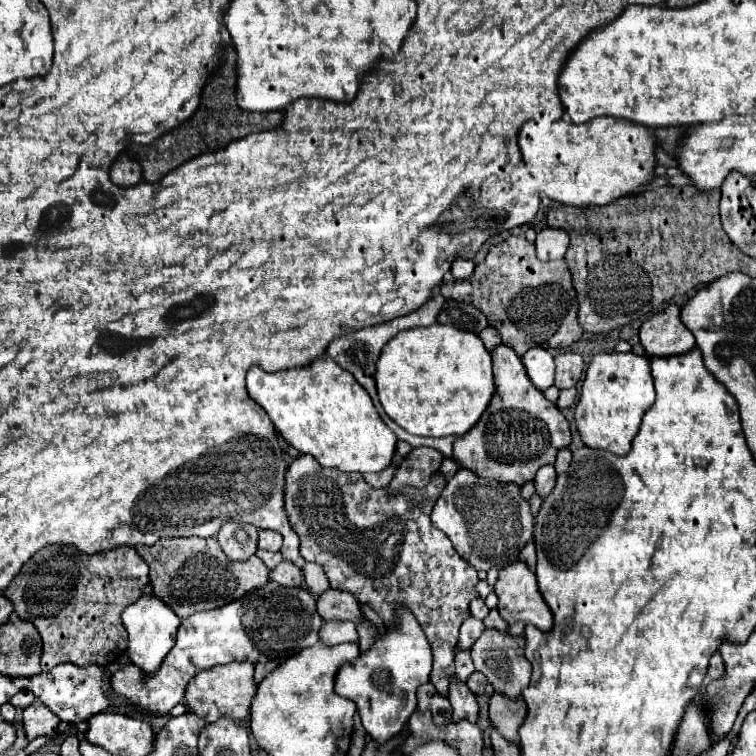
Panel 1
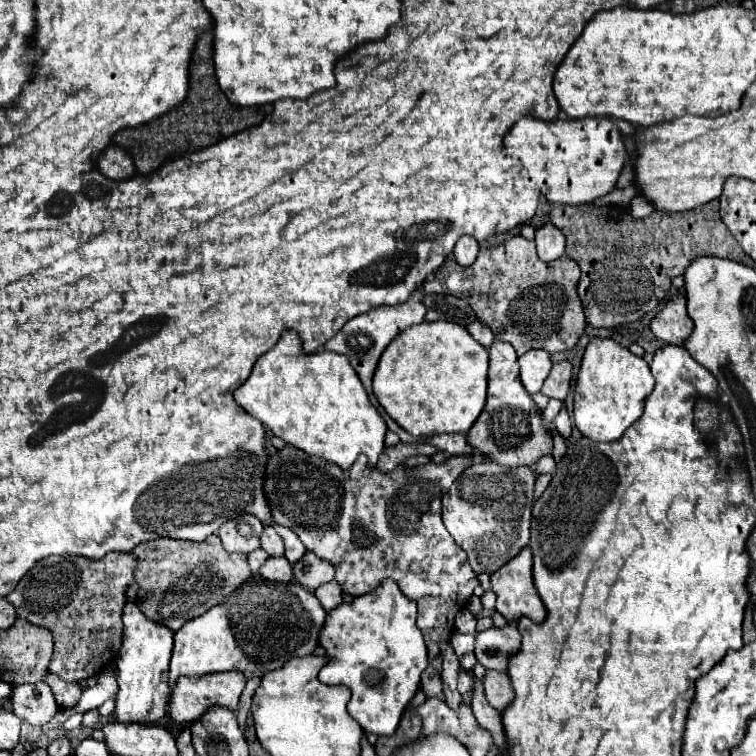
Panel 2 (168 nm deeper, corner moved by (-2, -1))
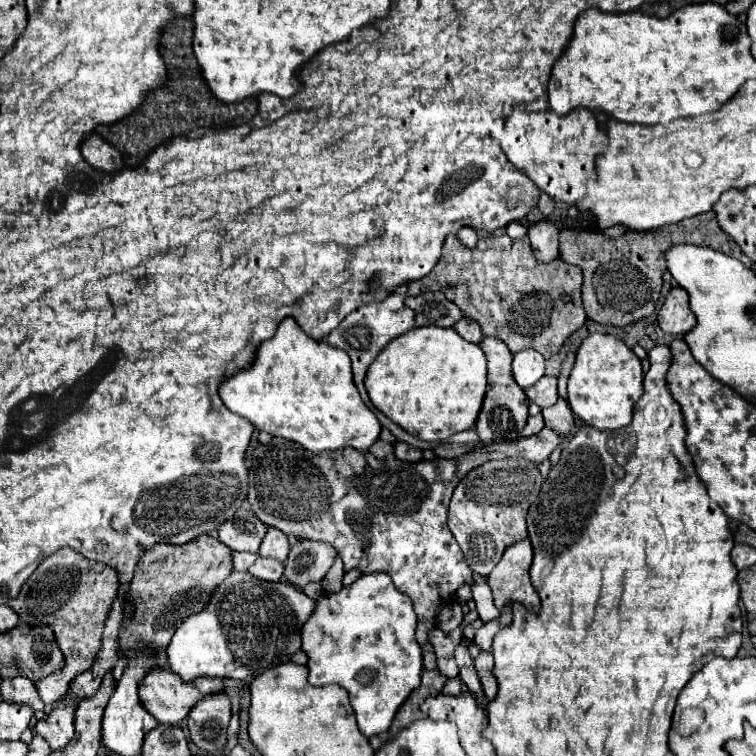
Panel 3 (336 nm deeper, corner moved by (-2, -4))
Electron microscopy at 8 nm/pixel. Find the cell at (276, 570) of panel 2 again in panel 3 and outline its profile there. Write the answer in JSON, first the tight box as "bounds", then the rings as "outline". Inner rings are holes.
{"bounds":[249,558,283,582],"outline":[[[257,558],[251,566],[249,566],[249,574],[253,574],[259,580],[267,580],[267,582],[279,582],[283,578],[283,564],[271,558]]]}

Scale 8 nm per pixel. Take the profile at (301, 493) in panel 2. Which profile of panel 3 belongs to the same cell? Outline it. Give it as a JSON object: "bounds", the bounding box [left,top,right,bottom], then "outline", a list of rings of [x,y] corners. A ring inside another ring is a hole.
{"bounds":[247,428,563,646],"outline":[[[543,428],[531,438],[519,438],[513,442],[493,442],[487,448],[473,450],[461,456],[461,462],[447,458],[403,462],[395,454],[385,456],[385,460],[371,456],[371,452],[357,452],[355,448],[341,448],[337,452],[309,452],[297,442],[285,438],[273,438],[271,444],[257,444],[247,452],[249,470],[249,492],[247,502],[253,514],[265,524],[279,528],[285,534],[297,538],[315,538],[333,544],[345,564],[345,570],[361,568],[369,572],[385,572],[393,578],[399,592],[413,600],[417,614],[417,640],[421,646],[427,644],[427,630],[435,626],[435,612],[441,604],[451,602],[451,596],[461,584],[473,584],[473,572],[465,564],[461,548],[447,528],[447,508],[451,494],[459,480],[473,468],[481,466],[485,460],[501,460],[507,456],[527,458],[535,464],[549,458],[549,454],[563,442],[563,438],[551,430]]]}

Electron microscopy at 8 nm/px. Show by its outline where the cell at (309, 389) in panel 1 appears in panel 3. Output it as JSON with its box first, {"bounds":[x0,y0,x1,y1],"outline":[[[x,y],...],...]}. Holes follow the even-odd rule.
{"bounds":[219,316,381,452],"outline":[[[291,316],[283,318],[275,334],[257,346],[255,360],[245,372],[235,372],[231,378],[221,382],[219,396],[229,410],[247,418],[257,430],[293,440],[309,452],[337,450],[345,446],[365,452],[371,448],[381,432],[377,416],[363,404],[353,384],[349,356],[341,348],[335,348],[325,340],[313,340],[311,336],[307,336]]]}

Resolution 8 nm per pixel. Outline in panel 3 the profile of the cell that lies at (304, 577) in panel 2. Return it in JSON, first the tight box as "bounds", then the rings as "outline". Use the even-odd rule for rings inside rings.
{"bounds":[285,538,337,588],"outline":[[[299,538],[285,560],[285,578],[289,584],[303,588],[309,582],[319,582],[333,566],[337,550],[321,540]]]}

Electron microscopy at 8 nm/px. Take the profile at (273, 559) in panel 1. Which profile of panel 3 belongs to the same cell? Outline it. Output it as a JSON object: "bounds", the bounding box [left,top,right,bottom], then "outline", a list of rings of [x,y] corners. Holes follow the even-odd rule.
{"bounds":[231,552,257,570],"outline":[[[231,552],[231,562],[235,570],[247,570],[249,564],[257,558],[257,554],[247,554],[247,552]]]}

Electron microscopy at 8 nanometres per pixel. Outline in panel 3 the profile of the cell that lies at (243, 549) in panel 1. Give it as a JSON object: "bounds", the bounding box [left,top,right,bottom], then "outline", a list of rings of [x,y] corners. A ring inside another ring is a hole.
{"bounds":[219,504,267,554],"outline":[[[243,504],[235,512],[233,518],[229,518],[227,522],[219,526],[219,540],[231,550],[243,550],[243,552],[257,554],[265,532],[267,532],[267,526],[261,524],[257,516],[253,516],[247,504]]]}

